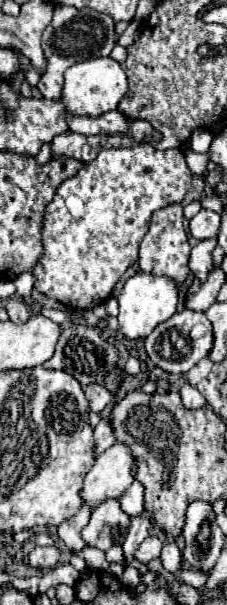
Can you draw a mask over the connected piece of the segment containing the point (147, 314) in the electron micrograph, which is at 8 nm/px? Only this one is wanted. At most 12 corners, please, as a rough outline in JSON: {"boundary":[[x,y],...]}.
{"boundary":[[136,272],[118,296],[120,334],[146,338],[178,306],[166,276]]}

